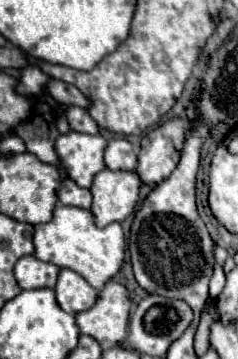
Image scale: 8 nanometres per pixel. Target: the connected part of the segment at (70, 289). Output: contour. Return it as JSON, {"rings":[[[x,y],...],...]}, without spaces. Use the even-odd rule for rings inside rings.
{"rings":[[[62,269],[56,283],[56,299],[66,313],[80,313],[94,305],[98,291],[76,271]]]}

